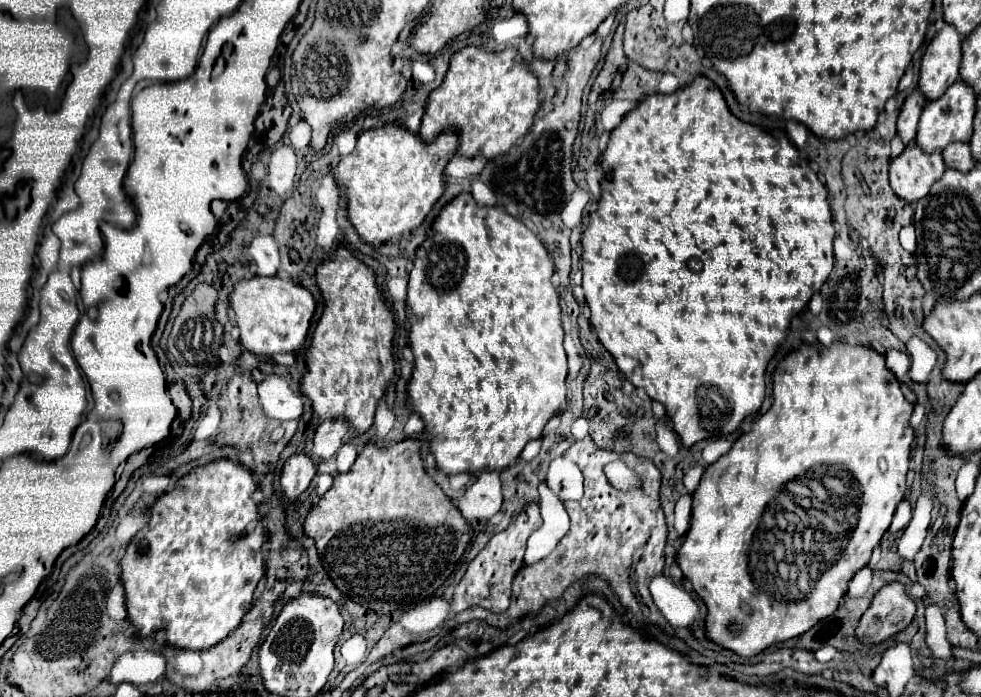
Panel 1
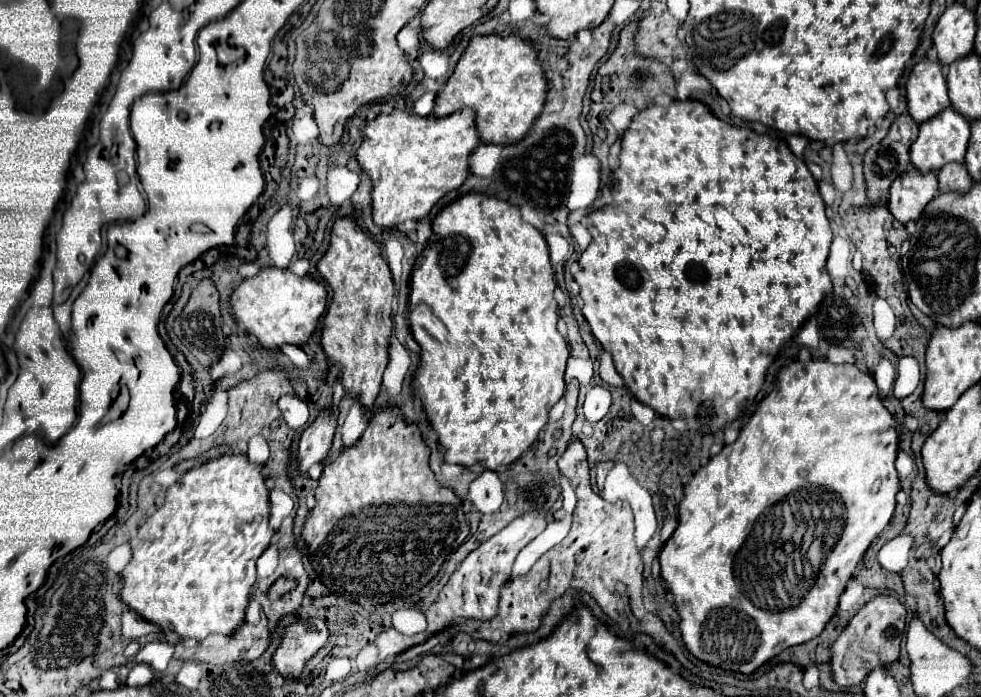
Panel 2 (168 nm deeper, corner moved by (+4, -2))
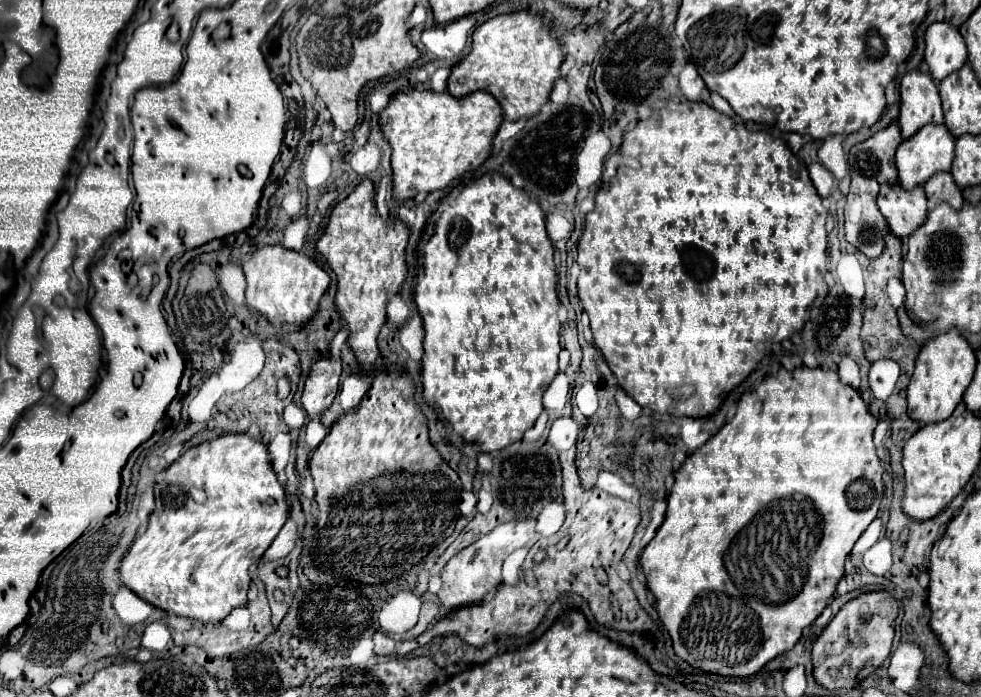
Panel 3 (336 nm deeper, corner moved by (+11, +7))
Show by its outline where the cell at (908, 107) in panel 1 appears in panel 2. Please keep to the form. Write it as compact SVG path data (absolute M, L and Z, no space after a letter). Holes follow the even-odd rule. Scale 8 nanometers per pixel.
M898 115L888 131L888 135L874 147L870 147L864 155L864 177L866 177L866 189L868 189L868 205L874 207L876 203L888 199L888 189L890 189L890 183L906 173L910 169L910 159L908 159L908 151L910 151L910 145L916 141L916 135L918 135L918 123L908 115Z

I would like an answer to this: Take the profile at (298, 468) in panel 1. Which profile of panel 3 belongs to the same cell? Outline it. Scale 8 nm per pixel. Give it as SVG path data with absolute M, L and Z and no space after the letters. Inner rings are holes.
M327 358L311 366L309 378L303 390L303 408L309 418L319 418L331 406L341 376L341 362L331 362Z

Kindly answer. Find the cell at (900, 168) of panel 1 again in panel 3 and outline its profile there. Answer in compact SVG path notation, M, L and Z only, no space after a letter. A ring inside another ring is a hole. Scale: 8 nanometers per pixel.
M887 184L883 186L877 204L883 216L887 218L891 232L899 238L909 236L915 226L921 226L929 210L923 186L905 190L901 184Z

